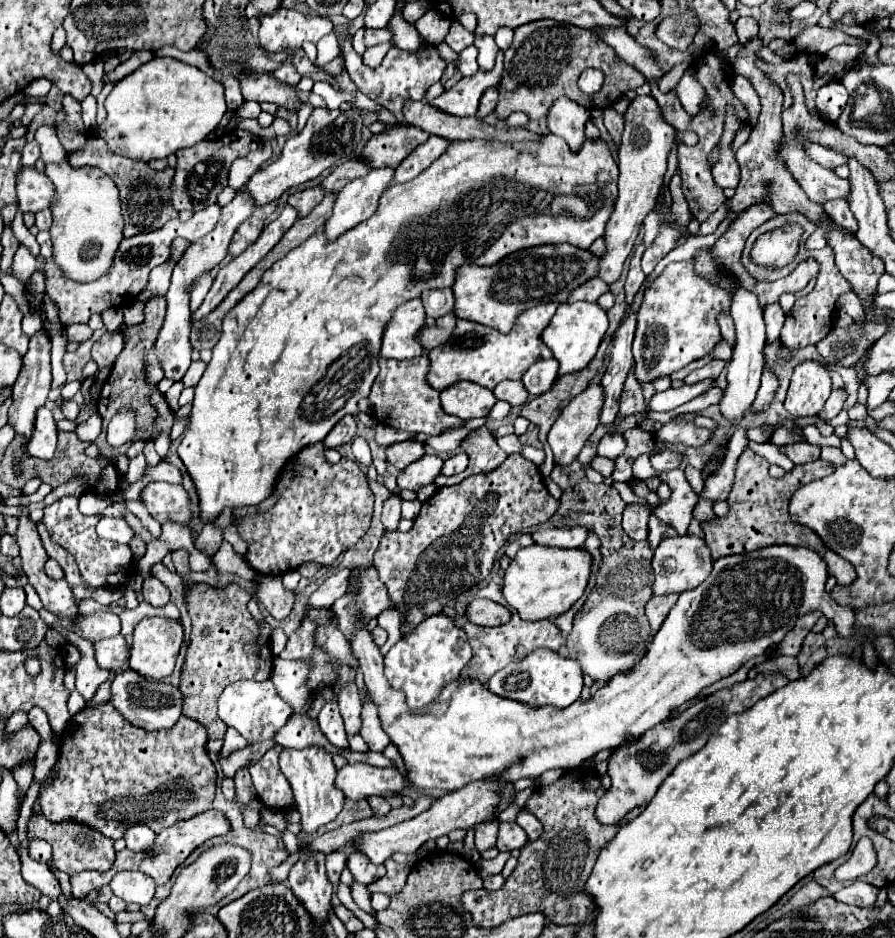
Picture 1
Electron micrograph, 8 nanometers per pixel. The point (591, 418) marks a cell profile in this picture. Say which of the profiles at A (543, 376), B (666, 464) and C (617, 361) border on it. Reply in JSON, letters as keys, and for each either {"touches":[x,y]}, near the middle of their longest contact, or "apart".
{"A":"apart","B":"apart","C":{"touches":[602,402]}}

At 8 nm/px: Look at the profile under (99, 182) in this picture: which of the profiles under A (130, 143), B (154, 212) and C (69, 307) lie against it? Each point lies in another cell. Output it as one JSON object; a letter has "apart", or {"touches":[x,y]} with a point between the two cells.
{"A":"apart","B":{"touches":[113,183]},"C":{"touches":[74,279]}}

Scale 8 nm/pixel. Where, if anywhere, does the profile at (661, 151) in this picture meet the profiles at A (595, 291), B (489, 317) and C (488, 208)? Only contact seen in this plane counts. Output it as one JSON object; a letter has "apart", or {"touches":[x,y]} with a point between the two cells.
{"A":{"touches":[603,279]},"B":{"touches":[598,266]},"C":{"touches":[616,198]}}

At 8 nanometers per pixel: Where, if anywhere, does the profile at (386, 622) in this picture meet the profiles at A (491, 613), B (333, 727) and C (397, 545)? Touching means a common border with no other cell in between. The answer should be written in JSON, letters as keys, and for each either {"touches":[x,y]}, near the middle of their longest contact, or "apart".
{"A":"apart","B":"apart","C":{"touches":[398,614]}}

